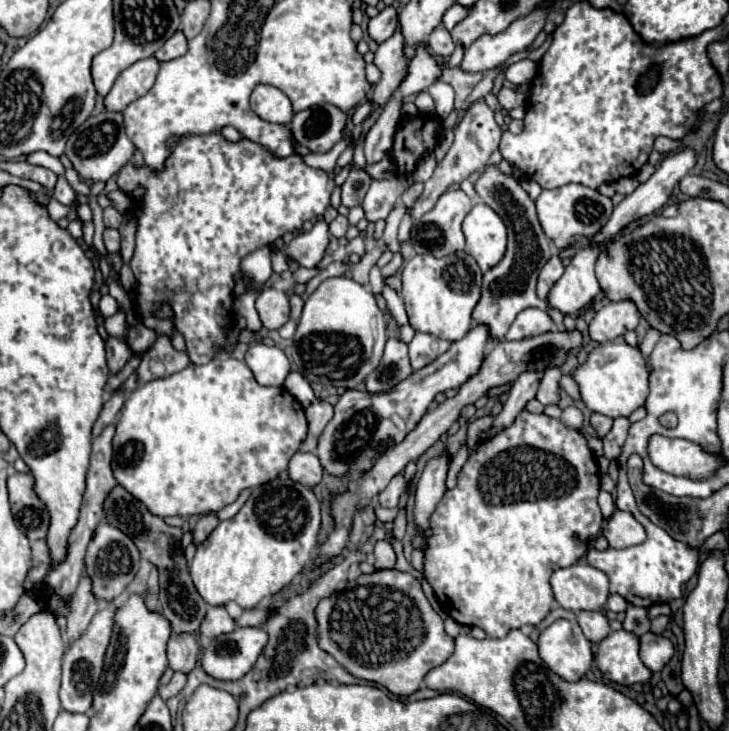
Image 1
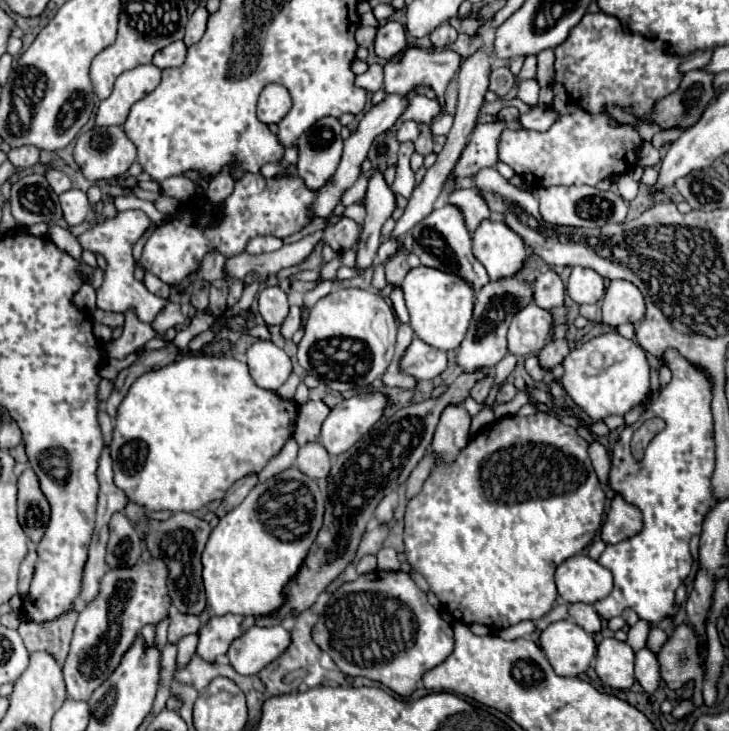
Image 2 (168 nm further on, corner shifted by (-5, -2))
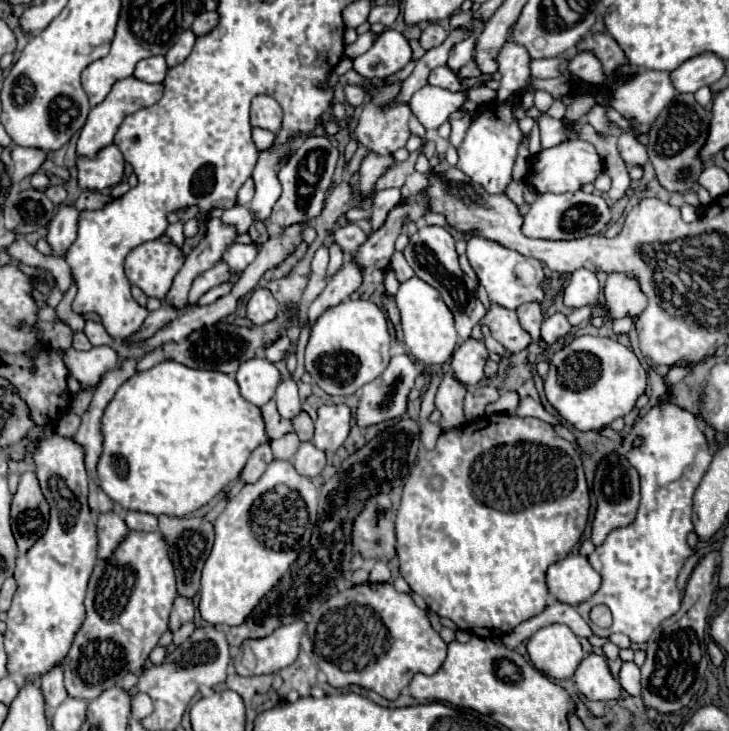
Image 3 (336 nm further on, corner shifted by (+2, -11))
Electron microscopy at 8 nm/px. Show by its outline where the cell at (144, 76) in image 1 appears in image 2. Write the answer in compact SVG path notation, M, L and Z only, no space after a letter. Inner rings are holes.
M151 63L119 75L113 93L107 99L103 99L97 109L97 125L101 127L123 125L131 105L147 97L159 85L159 81L161 81L161 69Z

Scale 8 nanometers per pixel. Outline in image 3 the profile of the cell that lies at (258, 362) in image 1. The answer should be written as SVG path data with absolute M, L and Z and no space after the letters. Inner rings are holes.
M254 358L238 368L236 382L242 398L256 406L264 406L270 398L274 398L274 392L280 384L280 374L272 362Z

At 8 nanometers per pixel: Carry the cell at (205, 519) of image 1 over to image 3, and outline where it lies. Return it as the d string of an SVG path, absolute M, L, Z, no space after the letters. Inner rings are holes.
M268 440L268 442L260 444L260 446L252 452L252 456L248 458L248 462L246 462L240 478L242 478L244 482L248 482L248 484L250 484L250 482L256 482L256 480L264 474L266 466L268 466L272 460L274 460L274 456L272 456L272 448L270 448L270 440Z

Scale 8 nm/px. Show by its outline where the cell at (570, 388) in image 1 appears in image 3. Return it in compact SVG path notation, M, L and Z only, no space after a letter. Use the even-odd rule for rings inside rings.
M538 302L522 304L520 308L516 308L516 314L518 314L520 326L532 336L532 341L528 347L528 359L530 359L531 355L543 355L548 359L547 352L539 345L540 324L542 324L542 320L544 320L544 314L542 314L542 310L540 310L540 304L538 304Z

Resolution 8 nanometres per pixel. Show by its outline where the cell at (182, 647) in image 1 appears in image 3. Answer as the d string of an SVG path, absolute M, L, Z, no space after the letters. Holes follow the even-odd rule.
M176 596L174 606L172 606L172 616L170 616L170 628L176 632L186 620L194 618L194 602L184 600L184 596Z

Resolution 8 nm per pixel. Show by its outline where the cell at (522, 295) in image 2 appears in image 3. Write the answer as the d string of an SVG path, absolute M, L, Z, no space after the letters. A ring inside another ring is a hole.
M466 340L460 344L460 348L456 348L450 368L460 382L464 382L466 386L474 386L484 376L486 358L488 358L488 350L482 342Z

